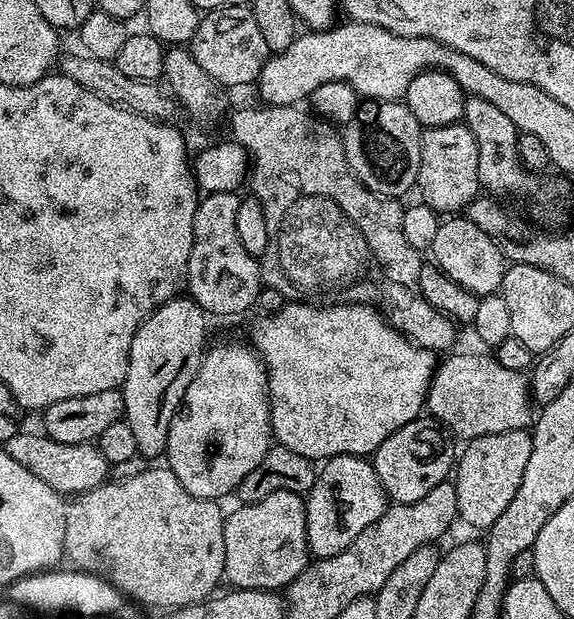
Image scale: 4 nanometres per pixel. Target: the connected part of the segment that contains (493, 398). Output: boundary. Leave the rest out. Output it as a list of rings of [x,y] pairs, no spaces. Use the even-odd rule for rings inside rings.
[[[457,352],[447,355],[443,359],[447,360],[435,367],[426,395],[425,411],[447,433],[455,432],[466,442],[488,434],[529,429],[532,424],[532,397],[527,373],[504,370],[504,366],[500,366],[500,362],[490,354],[481,356],[478,352]]]

